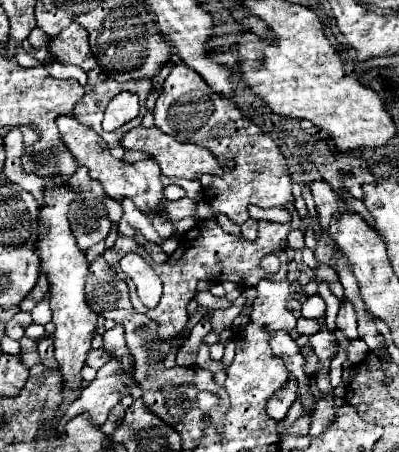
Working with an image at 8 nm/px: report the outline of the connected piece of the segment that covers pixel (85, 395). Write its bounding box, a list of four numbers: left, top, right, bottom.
[57,371,133,435]

